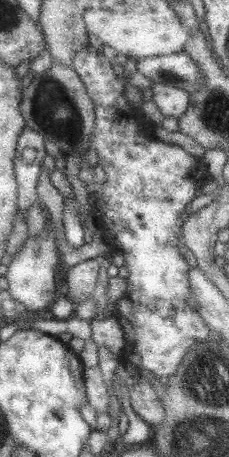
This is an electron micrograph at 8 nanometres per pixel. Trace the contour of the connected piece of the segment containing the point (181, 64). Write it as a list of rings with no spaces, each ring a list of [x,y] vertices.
[[[185,51],[160,57],[143,57],[136,59],[135,66],[136,70],[148,77],[152,84],[161,83],[171,85],[175,88],[186,90],[189,94],[197,90],[199,85],[202,85],[201,70],[198,70],[197,63],[195,63]]]

